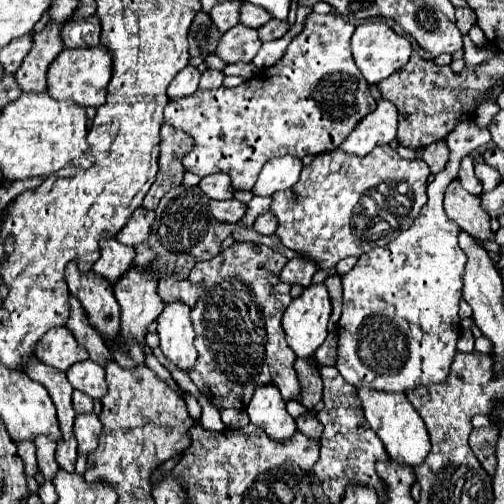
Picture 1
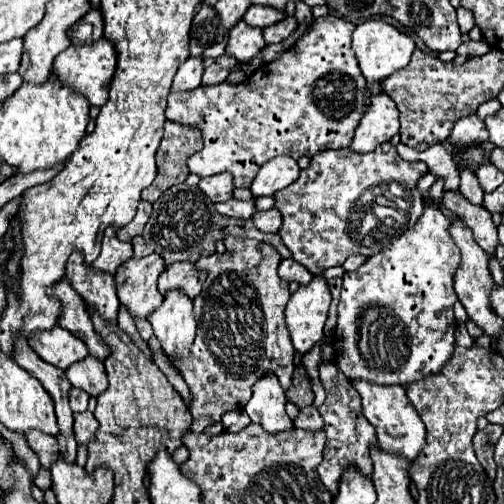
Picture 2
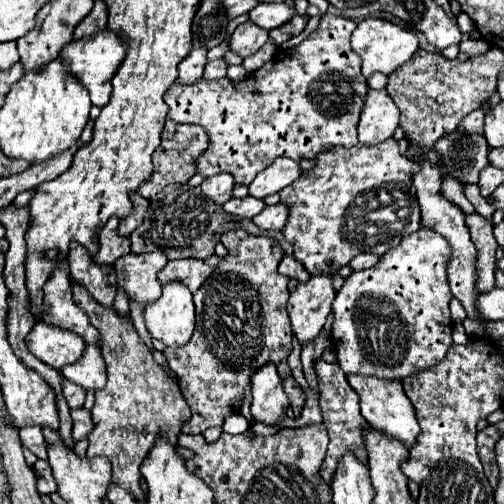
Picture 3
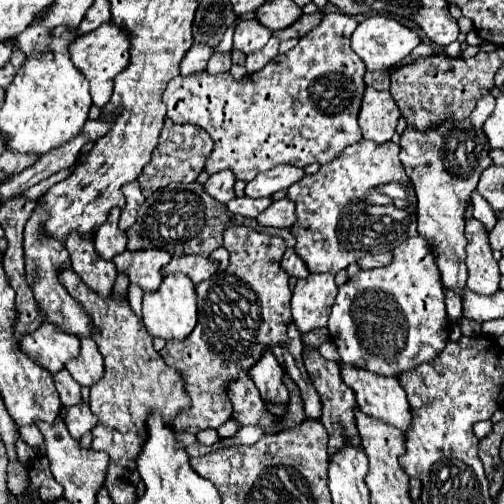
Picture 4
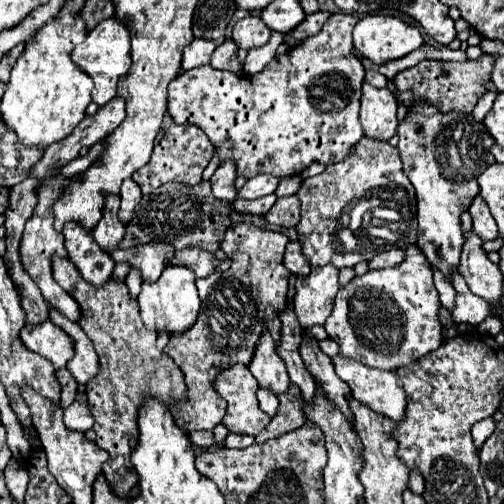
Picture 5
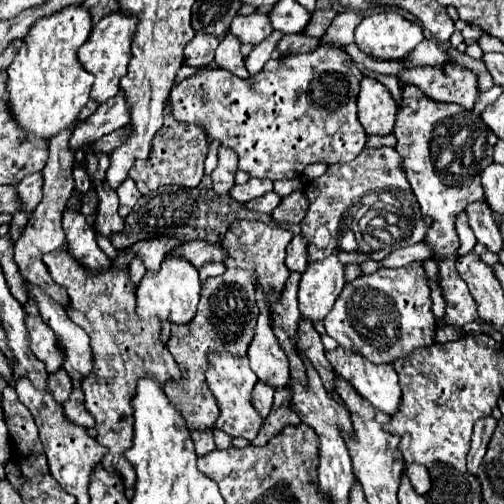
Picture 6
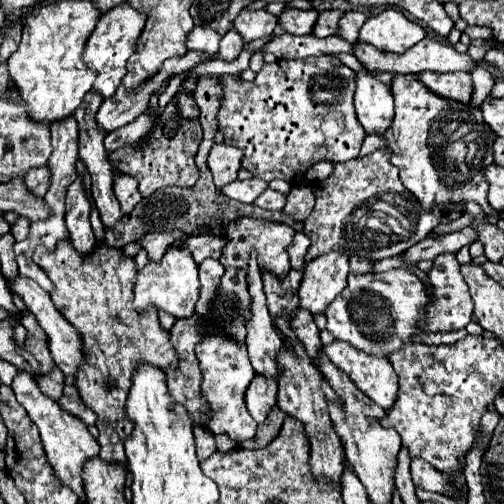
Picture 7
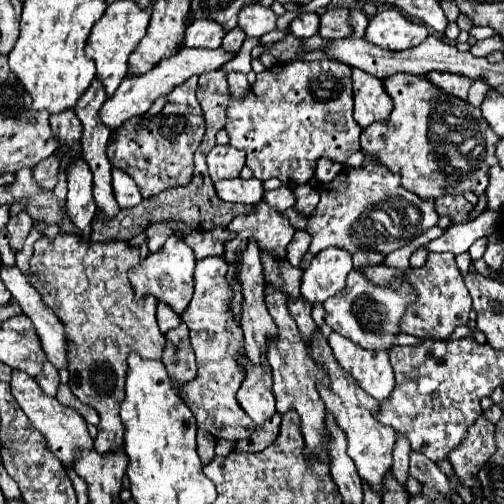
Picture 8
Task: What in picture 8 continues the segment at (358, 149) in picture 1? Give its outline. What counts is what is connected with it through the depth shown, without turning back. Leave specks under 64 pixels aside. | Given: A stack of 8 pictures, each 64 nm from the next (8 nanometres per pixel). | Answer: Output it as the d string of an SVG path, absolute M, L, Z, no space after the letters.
M354 68L352 84L354 84L354 120L362 128L368 128L374 122L388 120L392 112L392 100L384 92L382 80Z

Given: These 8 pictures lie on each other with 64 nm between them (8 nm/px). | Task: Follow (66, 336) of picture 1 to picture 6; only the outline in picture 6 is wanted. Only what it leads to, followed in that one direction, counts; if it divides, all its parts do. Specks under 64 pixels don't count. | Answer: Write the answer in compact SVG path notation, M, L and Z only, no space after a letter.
M38 316L26 318L26 330L28 330L30 350L46 364L46 370L50 374L60 370L64 362L64 350L60 348L56 334L48 330L48 326Z

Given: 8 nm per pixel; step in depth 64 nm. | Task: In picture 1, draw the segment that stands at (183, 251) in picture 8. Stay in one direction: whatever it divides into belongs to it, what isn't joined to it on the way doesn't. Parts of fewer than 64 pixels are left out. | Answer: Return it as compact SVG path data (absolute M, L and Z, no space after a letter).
M172 302L164 308L164 312L156 320L158 320L160 350L172 364L182 368L184 372L190 372L196 364L190 308L180 302Z

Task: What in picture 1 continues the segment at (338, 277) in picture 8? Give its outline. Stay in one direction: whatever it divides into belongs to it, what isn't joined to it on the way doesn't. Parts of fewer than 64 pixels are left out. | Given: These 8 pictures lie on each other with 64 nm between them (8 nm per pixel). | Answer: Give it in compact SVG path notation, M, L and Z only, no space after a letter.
M312 284L308 288L304 288L302 296L298 296L290 302L290 306L284 312L282 326L286 332L286 342L298 358L312 358L314 352L324 344L324 340L328 336L326 326L330 320L330 312L332 312L332 304L330 304L330 296L328 296L328 290L324 284Z

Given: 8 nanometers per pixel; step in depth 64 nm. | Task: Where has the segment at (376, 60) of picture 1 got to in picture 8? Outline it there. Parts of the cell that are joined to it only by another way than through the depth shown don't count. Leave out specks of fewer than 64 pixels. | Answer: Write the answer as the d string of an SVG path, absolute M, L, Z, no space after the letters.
M396 8L384 10L370 18L364 38L386 50L406 50L418 46L428 36L426 26L406 20Z

